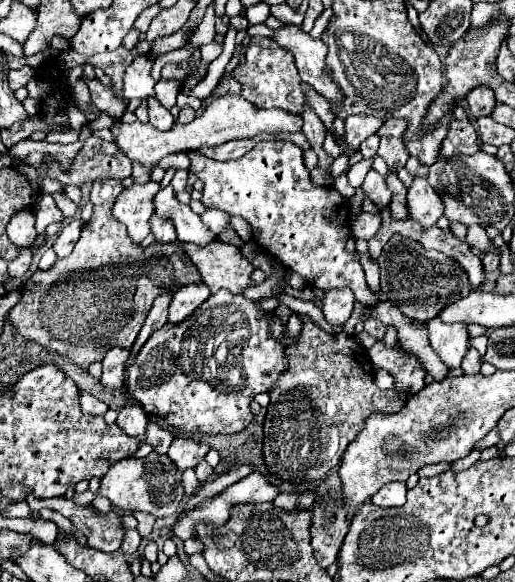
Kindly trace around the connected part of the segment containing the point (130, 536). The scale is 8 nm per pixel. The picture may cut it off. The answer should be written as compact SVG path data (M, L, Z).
M125 529L125 539L123 539L123 545L121 545L121 551L125 555L133 555L139 549L139 545L141 545L139 533L133 531L133 529Z

